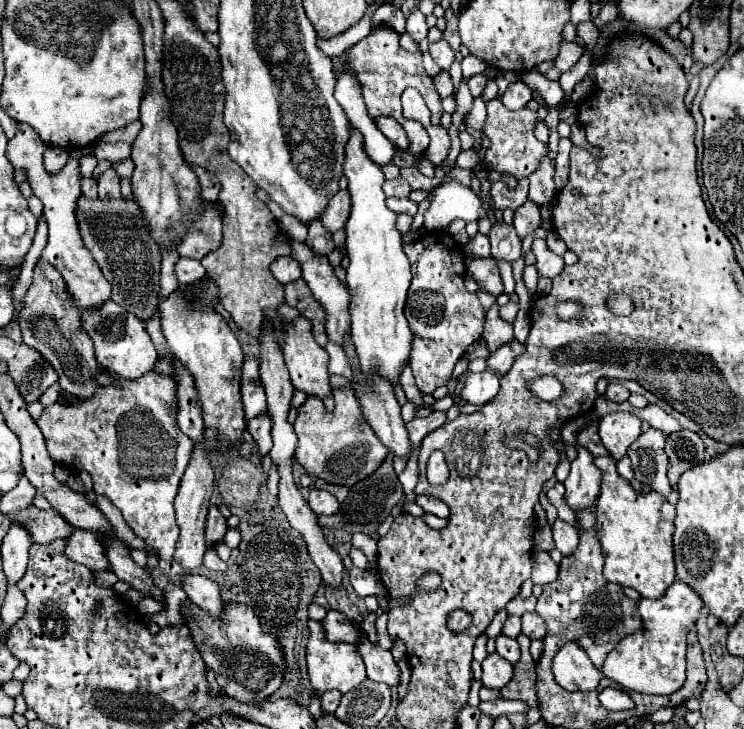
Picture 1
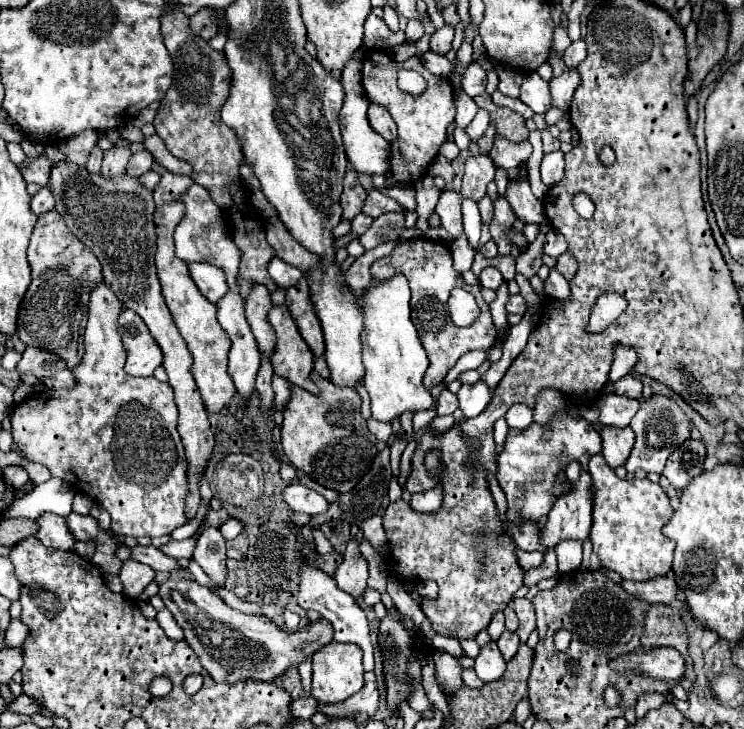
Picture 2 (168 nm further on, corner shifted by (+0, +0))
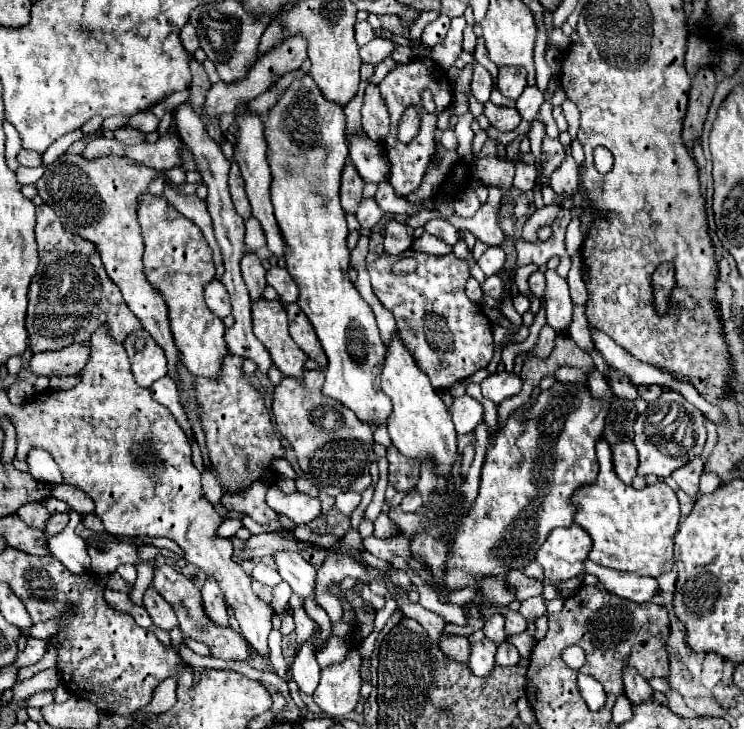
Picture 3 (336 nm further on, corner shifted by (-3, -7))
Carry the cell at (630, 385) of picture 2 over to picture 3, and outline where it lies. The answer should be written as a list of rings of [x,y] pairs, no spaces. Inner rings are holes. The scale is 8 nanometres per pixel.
[[[640,385],[640,387],[638,387],[638,393],[640,393],[640,397],[646,399],[648,403],[654,403],[654,401],[660,397],[662,389],[660,389],[658,385]]]

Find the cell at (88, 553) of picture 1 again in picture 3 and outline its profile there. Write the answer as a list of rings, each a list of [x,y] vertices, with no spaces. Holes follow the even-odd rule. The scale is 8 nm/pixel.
[[[34,501],[34,503],[24,503],[18,507],[16,511],[20,515],[22,521],[26,521],[26,525],[34,525],[36,529],[42,529],[44,531],[44,525],[46,525],[46,517],[48,517],[48,511],[42,503]]]

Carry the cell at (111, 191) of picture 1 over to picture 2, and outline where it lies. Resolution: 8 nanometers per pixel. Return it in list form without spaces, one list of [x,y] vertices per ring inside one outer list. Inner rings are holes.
[[[115,146],[115,148],[111,148],[109,152],[105,152],[103,164],[101,164],[101,174],[103,174],[103,178],[123,176],[125,166],[127,166],[127,162],[129,162],[129,156],[131,156],[131,150],[129,150],[129,148],[123,148],[123,146]]]

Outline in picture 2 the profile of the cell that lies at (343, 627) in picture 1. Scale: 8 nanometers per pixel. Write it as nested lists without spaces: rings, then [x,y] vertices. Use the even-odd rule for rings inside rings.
[[[169,578],[159,584],[159,596],[183,628],[185,642],[193,648],[201,666],[215,682],[237,684],[249,678],[257,682],[273,682],[333,640],[333,626],[325,618],[309,622],[299,632],[287,632],[267,616],[245,614],[227,606],[217,594],[199,586],[195,580]]]

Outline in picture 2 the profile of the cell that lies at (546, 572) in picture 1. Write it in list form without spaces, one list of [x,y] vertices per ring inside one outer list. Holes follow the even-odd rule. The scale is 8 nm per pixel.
[[[519,552],[519,560],[523,570],[533,570],[543,564],[543,552]]]

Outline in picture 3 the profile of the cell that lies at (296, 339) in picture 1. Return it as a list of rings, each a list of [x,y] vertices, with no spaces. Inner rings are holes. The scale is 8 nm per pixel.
[[[258,299],[252,303],[252,329],[268,349],[274,365],[288,377],[302,377],[306,353],[288,335],[286,309],[280,301]]]

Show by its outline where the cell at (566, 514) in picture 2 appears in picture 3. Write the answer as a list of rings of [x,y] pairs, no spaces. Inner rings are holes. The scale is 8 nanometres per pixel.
[[[572,525],[568,529],[554,529],[546,543],[538,549],[536,561],[544,567],[546,573],[546,585],[544,585],[544,599],[556,599],[556,583],[582,575],[584,573],[584,561],[592,549],[590,535],[578,527]]]

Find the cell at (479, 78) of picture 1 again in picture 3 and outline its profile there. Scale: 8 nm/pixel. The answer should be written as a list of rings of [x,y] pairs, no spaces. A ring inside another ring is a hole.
[[[472,61],[472,95],[486,103],[490,99],[490,91],[492,91],[494,83],[492,83],[492,75],[488,73],[486,67],[482,67],[478,61]]]

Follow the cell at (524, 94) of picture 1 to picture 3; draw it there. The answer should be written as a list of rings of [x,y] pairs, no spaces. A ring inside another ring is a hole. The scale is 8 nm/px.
[[[498,67],[498,83],[502,95],[510,99],[518,99],[526,87],[526,69],[518,67]]]

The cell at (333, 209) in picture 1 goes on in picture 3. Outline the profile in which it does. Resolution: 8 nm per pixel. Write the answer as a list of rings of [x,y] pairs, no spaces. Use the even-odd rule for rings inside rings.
[[[346,161],[342,169],[342,179],[340,179],[340,201],[346,213],[356,213],[358,203],[362,201],[362,189],[364,189],[362,177],[358,177],[358,171],[354,169],[354,165]]]

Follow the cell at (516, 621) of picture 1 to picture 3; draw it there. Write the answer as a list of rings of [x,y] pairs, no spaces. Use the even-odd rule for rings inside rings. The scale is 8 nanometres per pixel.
[[[506,611],[506,635],[516,635],[526,629],[526,619],[518,611]]]

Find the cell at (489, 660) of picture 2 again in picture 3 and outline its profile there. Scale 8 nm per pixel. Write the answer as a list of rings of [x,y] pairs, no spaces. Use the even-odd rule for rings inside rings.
[[[482,639],[470,645],[470,669],[478,677],[486,677],[490,669],[494,667],[494,655],[496,655],[496,645],[490,639]]]

